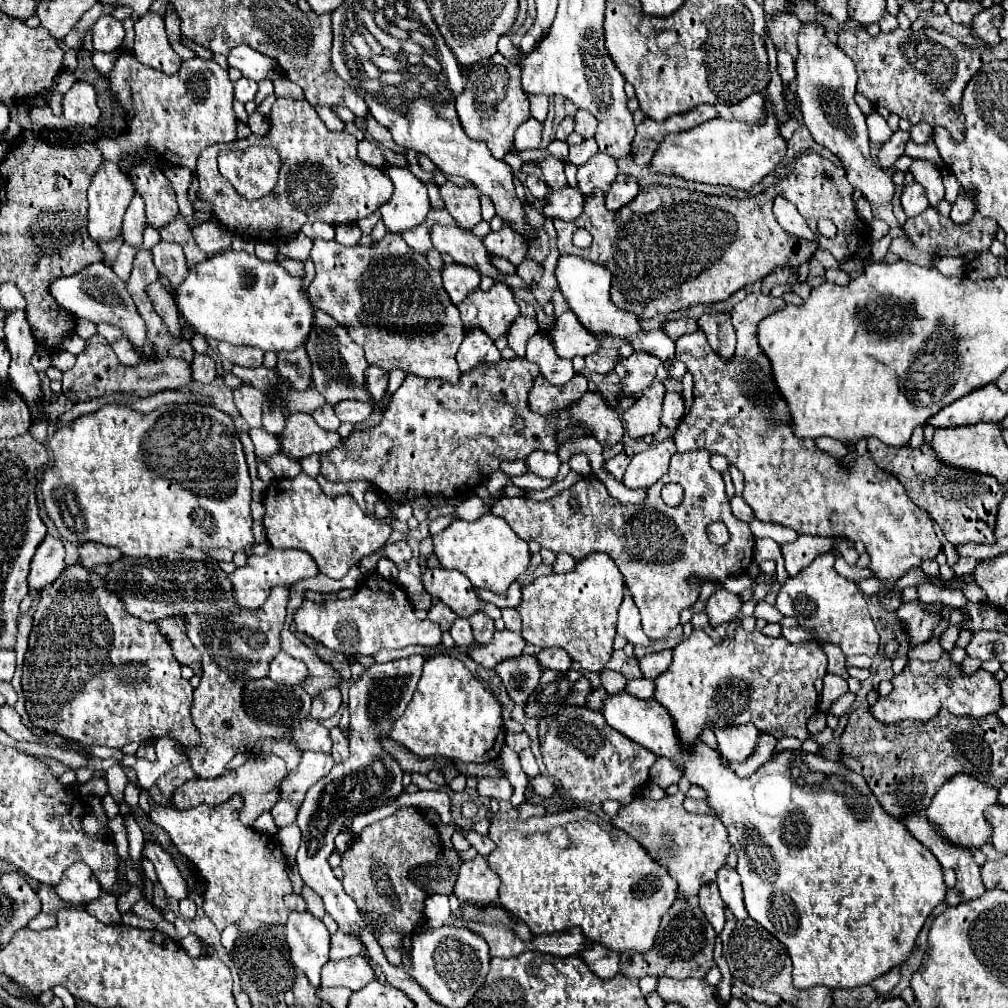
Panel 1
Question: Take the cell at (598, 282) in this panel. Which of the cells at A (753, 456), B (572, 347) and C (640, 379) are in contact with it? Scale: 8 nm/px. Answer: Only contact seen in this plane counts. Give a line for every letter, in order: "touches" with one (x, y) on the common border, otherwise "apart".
A: touches (677, 358)
B: touches (581, 322)
C: touches (650, 354)

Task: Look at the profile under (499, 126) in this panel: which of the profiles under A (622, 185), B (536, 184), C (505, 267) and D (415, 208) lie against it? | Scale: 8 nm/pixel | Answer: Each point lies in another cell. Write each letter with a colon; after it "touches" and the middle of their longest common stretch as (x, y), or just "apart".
A: apart
B: apart
C: apart
D: apart

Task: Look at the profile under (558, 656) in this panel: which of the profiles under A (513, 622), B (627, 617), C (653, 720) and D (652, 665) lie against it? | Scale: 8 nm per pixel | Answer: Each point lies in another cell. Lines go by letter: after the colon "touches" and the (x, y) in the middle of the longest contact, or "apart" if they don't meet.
A: apart
B: apart
C: apart
D: apart

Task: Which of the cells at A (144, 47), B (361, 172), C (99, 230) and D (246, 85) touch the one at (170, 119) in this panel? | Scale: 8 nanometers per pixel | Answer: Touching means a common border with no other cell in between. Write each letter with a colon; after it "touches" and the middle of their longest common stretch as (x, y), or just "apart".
A: touches (156, 68)
B: touches (212, 144)
C: touches (111, 160)
D: touches (233, 91)

